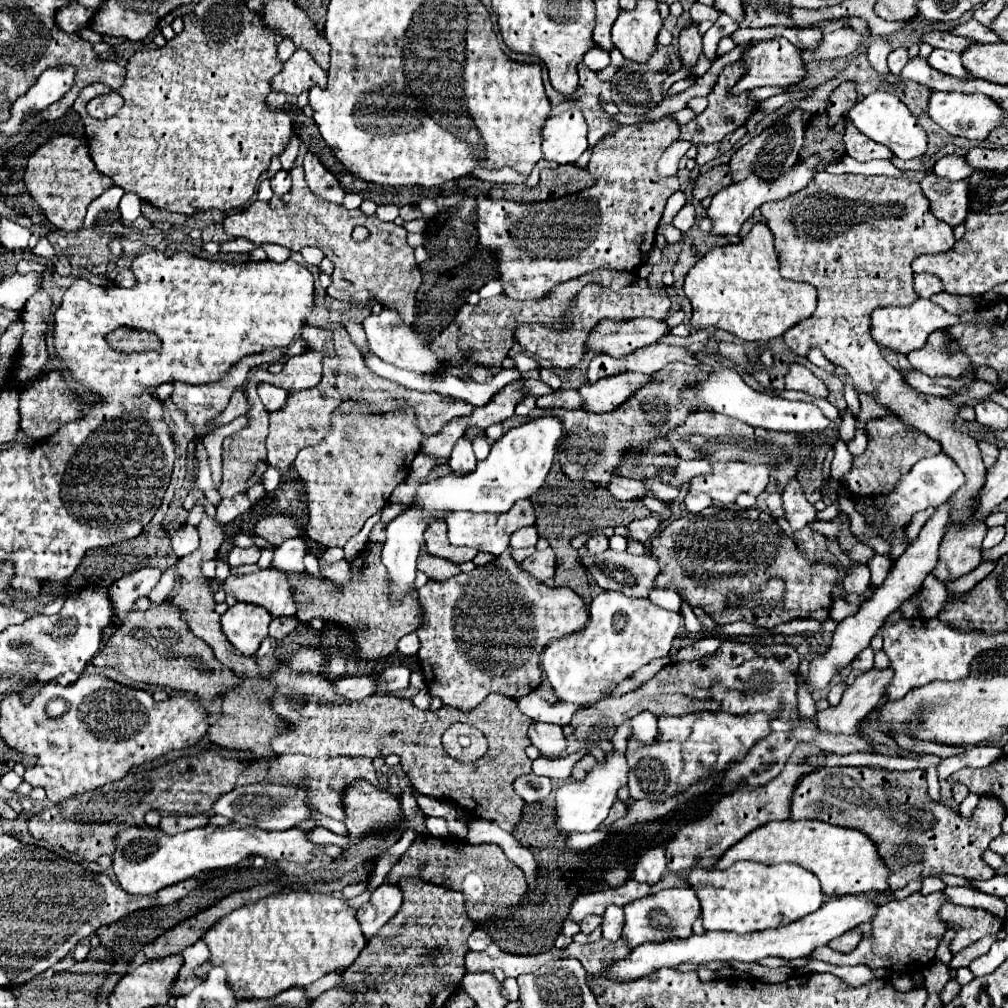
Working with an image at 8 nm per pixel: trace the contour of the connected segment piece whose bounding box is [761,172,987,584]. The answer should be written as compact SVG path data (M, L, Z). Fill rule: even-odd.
M817 172L817 176L799 190L797 194L777 200L777 202L767 202L761 206L761 212L767 216L767 226L775 234L775 248L781 256L781 276L795 280L795 282L807 282L817 288L817 310L811 318L799 322L793 330L787 330L783 334L785 344L789 346L791 352L799 356L807 356L809 350L815 346L819 348L833 364L845 368L847 376L851 378L857 394L869 394L875 398L881 406L891 410L897 418L905 420L915 432L921 432L929 436L931 440L937 440L941 444L941 450L955 460L955 464L963 470L965 474L965 484L959 488L959 492L949 500L953 502L953 520L955 524L949 528L945 534L945 540L941 542L939 548L939 562L935 570L931 572L939 582L947 584L951 580L957 580L971 570L975 570L981 564L981 542L987 534L987 528L983 522L973 520L975 514L975 498L977 492L983 488L985 482L985 466L981 460L981 452L977 448L977 440L971 438L969 434L959 432L953 422L963 406L975 408L977 402L983 400L969 400L965 404L957 404L947 398L937 398L937 396L925 396L917 392L915 388L909 388L905 384L905 378L901 376L899 370L895 370L881 354L879 346L873 342L869 336L869 316L875 308L883 306L909 306L913 300L919 296L913 290L913 270L911 262L917 256L923 254L941 254L953 248L955 238L953 238L953 228L933 216L929 212L929 200L921 192L919 182L907 180L907 178L889 178L889 176L861 176L861 174L827 174L827 172Z

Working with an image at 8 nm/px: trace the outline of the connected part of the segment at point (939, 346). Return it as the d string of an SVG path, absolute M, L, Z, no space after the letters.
M935 330L933 334L929 334L927 344L921 350L911 352L907 358L915 370L927 376L959 378L971 362L965 356L965 352L961 352L961 348L949 352L951 342L953 338L947 334L947 330Z

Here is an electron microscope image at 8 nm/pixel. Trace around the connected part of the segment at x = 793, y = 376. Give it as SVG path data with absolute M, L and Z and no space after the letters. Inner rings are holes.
M793 364L789 368L789 374L785 378L785 388L787 390L799 390L799 392L805 392L809 396L815 396L815 398L827 398L827 386L805 366L799 366L799 364Z

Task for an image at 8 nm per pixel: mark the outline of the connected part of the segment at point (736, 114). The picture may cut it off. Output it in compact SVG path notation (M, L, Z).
M735 62L723 68L723 72L719 74L717 84L713 86L713 94L707 96L709 106L703 114L699 114L697 118L693 118L691 122L687 122L685 126L681 126L681 136L677 140L689 140L689 144L699 146L699 144L717 144L721 142L727 134L731 134L733 130L737 130L739 126L745 126L747 120L751 118L751 114L759 108L759 102L749 98L749 92L743 92L741 96L729 96L733 84L737 84L737 80L745 74L745 66Z

